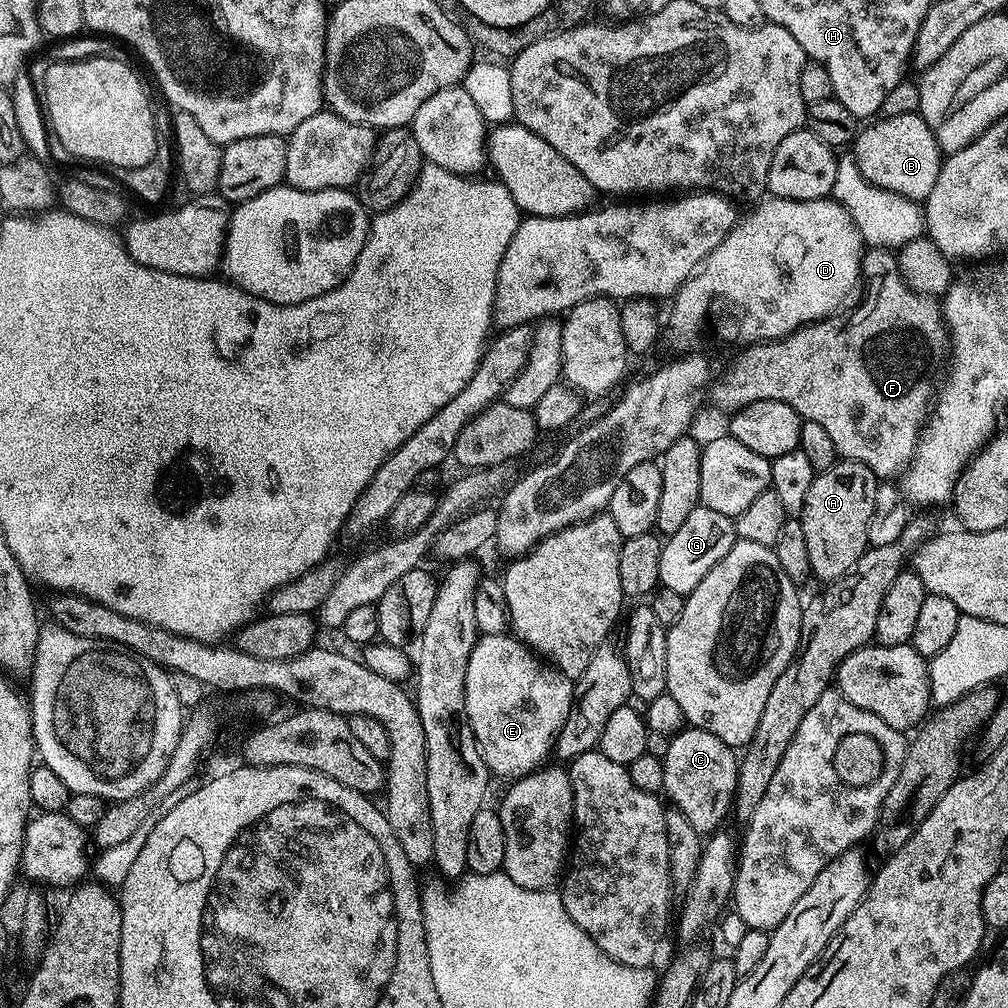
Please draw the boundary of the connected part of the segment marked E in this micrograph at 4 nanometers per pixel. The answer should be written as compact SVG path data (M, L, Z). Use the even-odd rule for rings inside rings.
M499 632L498 634L490 634L489 636L480 636L476 641L474 650L470 654L470 662L466 666L466 714L470 726L474 730L474 738L476 744L480 748L482 758L486 762L489 773L500 776L512 776L511 778L519 778L530 772L536 771L545 763L547 756L553 755L556 747L556 739L562 730L562 726L566 726L566 718L570 714L570 706L572 705L572 689L574 687L573 677L562 674L558 669L552 667L551 664L545 662L541 657L537 656L528 645L517 640L515 635Z

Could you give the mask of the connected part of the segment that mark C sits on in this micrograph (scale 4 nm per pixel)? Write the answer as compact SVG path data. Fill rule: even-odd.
M685 727L671 737L669 749L663 758L666 782L663 795L672 799L671 803L680 808L694 830L701 834L711 834L721 827L736 799L738 781L737 753L726 742L714 738L701 728Z

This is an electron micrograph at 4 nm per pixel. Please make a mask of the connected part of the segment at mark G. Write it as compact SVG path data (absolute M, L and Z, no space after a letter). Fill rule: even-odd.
M698 506L690 510L686 522L672 536L663 541L664 558L660 562L661 585L675 592L690 593L696 589L698 582L710 574L710 570L736 544L736 521L726 514L718 514L718 510Z

